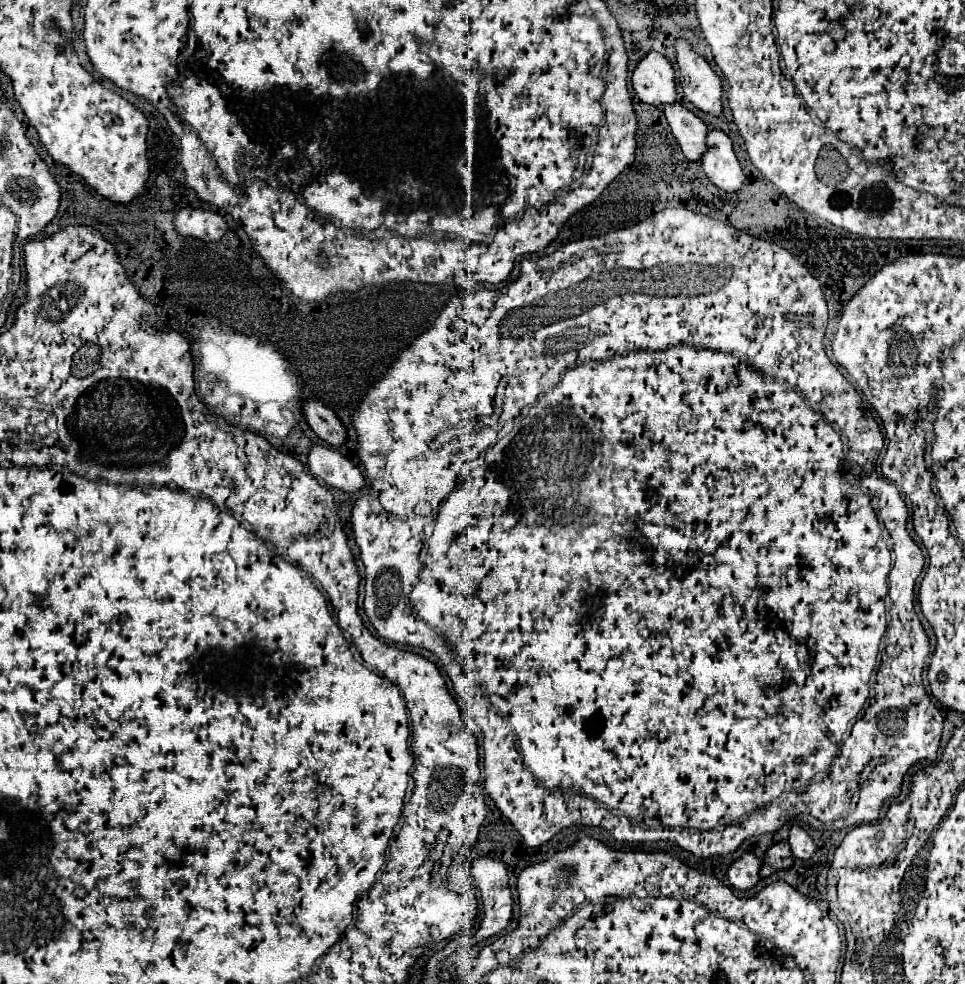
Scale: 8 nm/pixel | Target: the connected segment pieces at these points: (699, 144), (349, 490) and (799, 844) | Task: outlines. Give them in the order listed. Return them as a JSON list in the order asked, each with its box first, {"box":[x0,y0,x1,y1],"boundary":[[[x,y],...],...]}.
[{"box":[664,102,708,162],"boundary":[[[680,102],[666,104],[664,112],[666,112],[666,118],[668,118],[670,130],[672,130],[674,138],[678,140],[678,144],[680,144],[682,152],[686,154],[686,158],[698,162],[700,154],[706,148],[704,138],[706,138],[708,126],[692,110],[688,110]]]},{"box":[308,444,366,494],"boundary":[[[314,444],[308,454],[310,474],[320,482],[338,488],[346,494],[354,494],[364,490],[366,480],[362,472],[346,458],[340,450],[330,448],[326,444]]]},{"box":[788,824,816,860],"boundary":[[[796,824],[790,828],[788,842],[790,842],[792,854],[794,854],[796,858],[802,858],[802,860],[808,860],[808,858],[814,854],[814,850],[816,850],[816,846],[814,846],[812,838],[808,836],[808,832],[806,832],[804,828],[796,826]]]}]

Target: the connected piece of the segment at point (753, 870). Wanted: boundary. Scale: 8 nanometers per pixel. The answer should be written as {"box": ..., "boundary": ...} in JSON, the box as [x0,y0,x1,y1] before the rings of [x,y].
{"box":[728,852,760,890],"boundary":[[[744,852],[740,858],[736,858],[728,868],[728,880],[738,890],[748,890],[758,882],[758,868],[760,858],[754,852]]]}

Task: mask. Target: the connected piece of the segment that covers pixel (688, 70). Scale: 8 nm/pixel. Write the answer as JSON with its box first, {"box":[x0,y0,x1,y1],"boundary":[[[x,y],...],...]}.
{"box":[674,40,722,116],"boundary":[[[674,40],[676,62],[680,72],[680,84],[684,96],[698,108],[708,114],[720,116],[722,112],[722,82],[720,76],[710,68],[708,60],[694,52],[688,40]]]}

